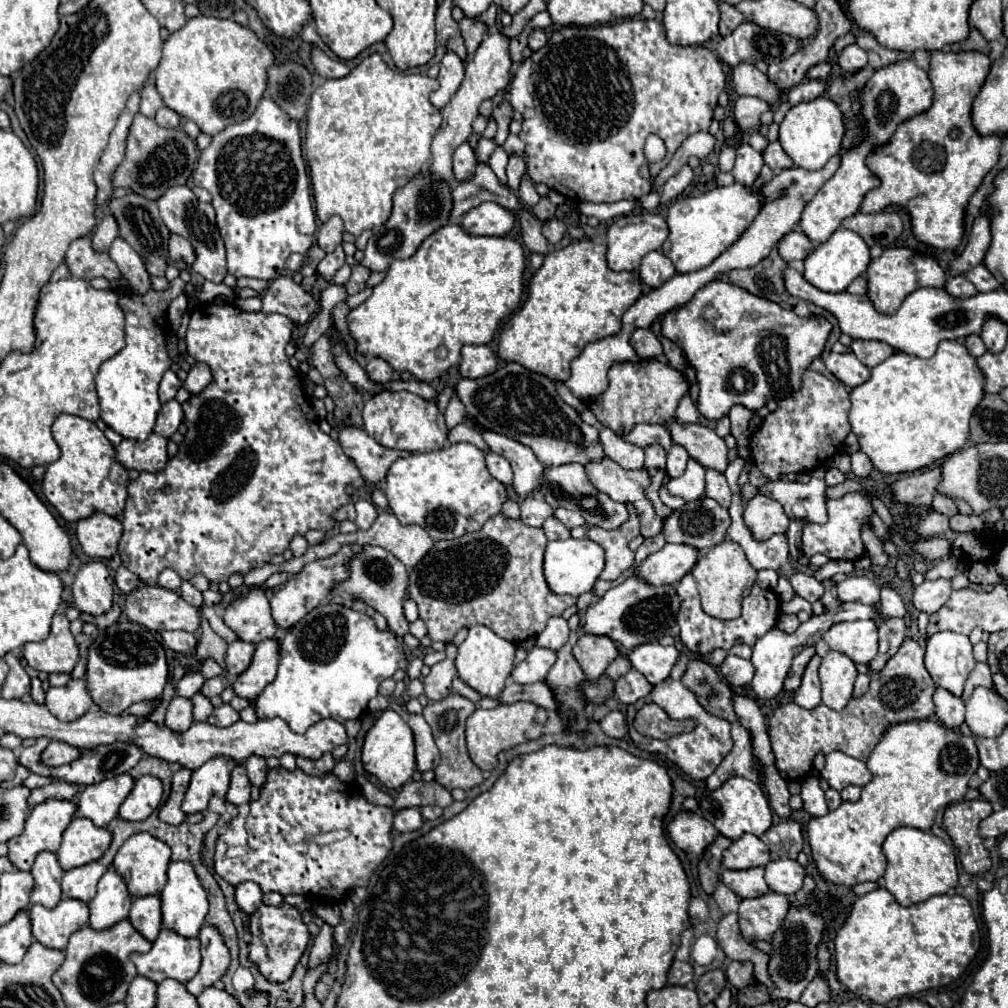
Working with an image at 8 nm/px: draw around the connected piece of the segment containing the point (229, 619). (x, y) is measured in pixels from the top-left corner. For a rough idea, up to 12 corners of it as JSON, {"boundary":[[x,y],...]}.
{"boundary":[[247,587],[225,607],[223,621],[253,645],[277,631],[269,597]]}

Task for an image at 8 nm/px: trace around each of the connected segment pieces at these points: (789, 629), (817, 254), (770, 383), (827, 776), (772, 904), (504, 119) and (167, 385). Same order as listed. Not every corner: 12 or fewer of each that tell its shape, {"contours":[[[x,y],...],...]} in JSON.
{"contours":[[[781,615],[777,627],[793,633],[799,627],[797,615]],[[839,227],[805,259],[805,279],[841,293],[867,271],[869,247]],[[721,279],[665,313],[721,419],[799,391],[833,325]],[[841,751],[825,757],[821,777],[837,791],[867,785],[863,761]],[[781,893],[743,899],[739,931],[747,943],[771,941],[789,911]],[[507,101],[493,109],[497,121],[495,143],[509,135],[513,109]],[[169,369],[159,385],[159,401],[175,399],[183,381]]]}

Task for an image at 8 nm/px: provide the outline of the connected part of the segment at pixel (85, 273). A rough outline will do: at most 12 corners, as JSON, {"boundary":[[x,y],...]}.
{"boundary":[[89,237],[69,245],[71,275],[91,281],[121,277],[107,251],[93,249]]}

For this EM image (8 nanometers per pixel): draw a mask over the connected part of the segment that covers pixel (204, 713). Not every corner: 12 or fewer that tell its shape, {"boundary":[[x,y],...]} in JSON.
{"boundary":[[201,691],[193,699],[193,719],[205,721],[213,711]]}

